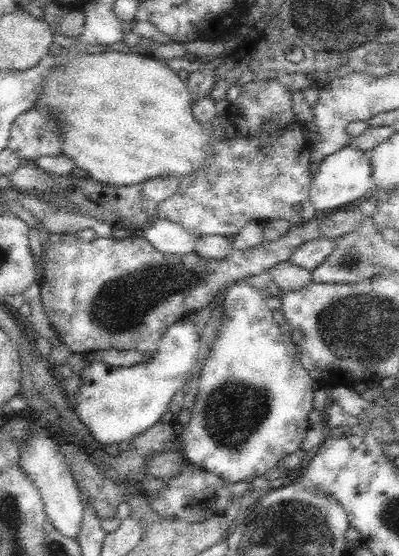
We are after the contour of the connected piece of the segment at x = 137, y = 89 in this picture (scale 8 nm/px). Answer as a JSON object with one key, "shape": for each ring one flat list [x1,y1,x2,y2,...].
{"shape":[[109,49,96,54,78,53,52,67,52,72,41,86,35,108,47,108,57,118,61,154,98,182,130,186,162,175,181,177,203,165,209,142,219,134,201,126,194,118,187,86,175,73,164,59,144,57,133,51]]}

